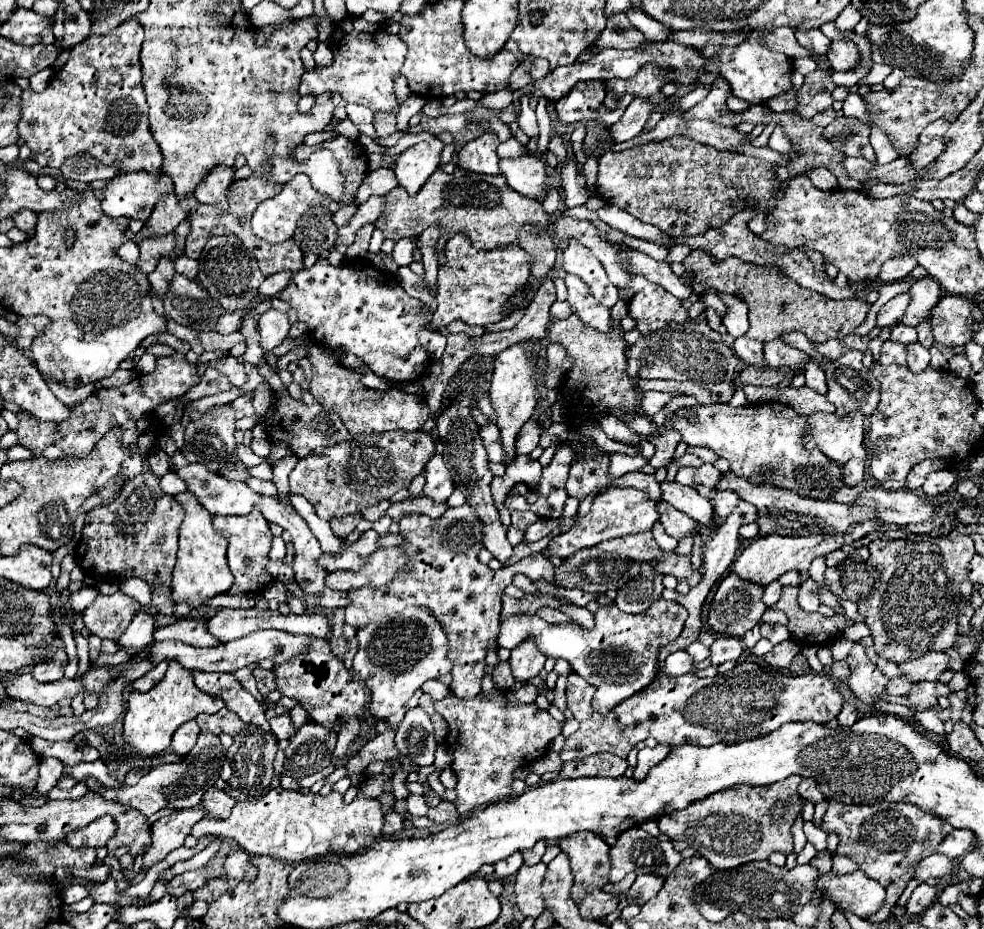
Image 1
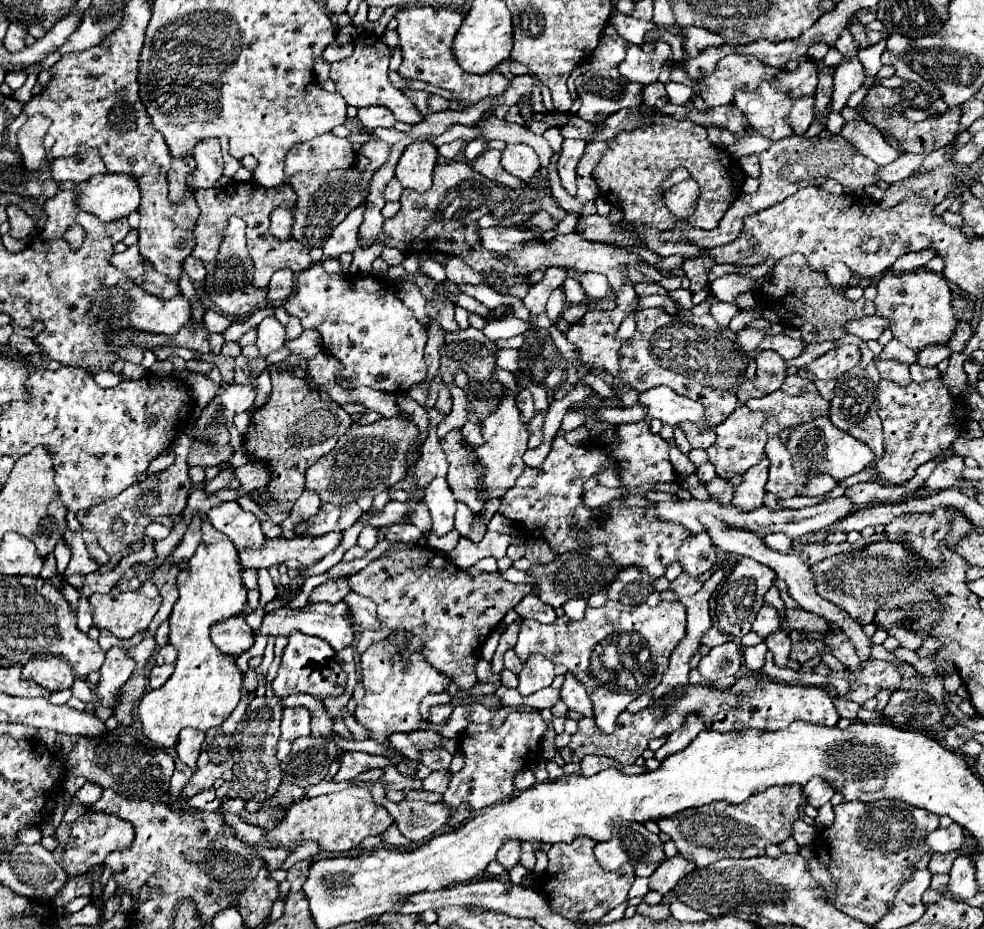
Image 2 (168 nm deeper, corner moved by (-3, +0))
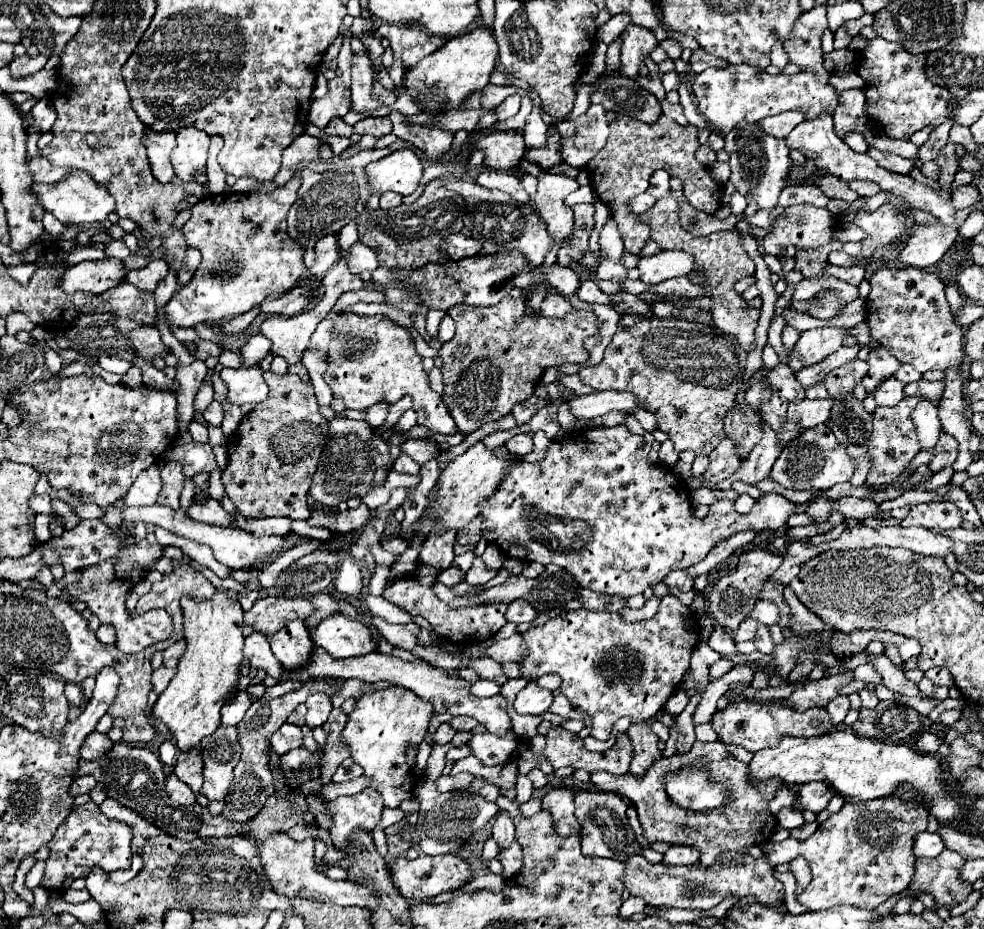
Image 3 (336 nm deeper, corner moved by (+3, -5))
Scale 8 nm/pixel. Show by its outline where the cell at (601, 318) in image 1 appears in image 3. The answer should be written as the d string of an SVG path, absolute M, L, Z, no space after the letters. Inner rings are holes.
M540 265L540 271L544 273L546 281L564 297L570 297L576 293L576 289L580 287L580 279L578 275L570 269L570 267L562 267L562 265Z

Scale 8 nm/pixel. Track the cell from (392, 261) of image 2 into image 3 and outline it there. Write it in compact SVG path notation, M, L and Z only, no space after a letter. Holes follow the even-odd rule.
M354 243L350 249L348 249L348 269L352 271L352 273L362 273L364 269L368 269L368 271L374 271L376 267L378 267L378 257L376 257L376 253L370 249L370 247L366 247L364 243Z

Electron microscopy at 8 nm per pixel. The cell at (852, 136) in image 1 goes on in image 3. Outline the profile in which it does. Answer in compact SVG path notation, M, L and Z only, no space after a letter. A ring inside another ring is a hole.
M874 147L868 149L868 155L870 155L880 167L884 167L884 169L888 169L888 171L892 171L892 173L908 173L908 175L910 175L912 169L914 169L914 165L912 165L910 159L904 159L904 157L900 157L900 155L892 155L892 153L882 153L882 151L874 149Z

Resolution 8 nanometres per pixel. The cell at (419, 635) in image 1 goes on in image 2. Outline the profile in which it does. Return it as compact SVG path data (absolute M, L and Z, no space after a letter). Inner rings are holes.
M394 630L388 638L372 644L360 658L360 674L366 690L364 700L358 704L354 716L370 730L370 738L386 744L392 732L414 732L418 720L420 700L426 694L444 692L450 686L450 678L438 672L424 656L424 642L420 636L408 630Z

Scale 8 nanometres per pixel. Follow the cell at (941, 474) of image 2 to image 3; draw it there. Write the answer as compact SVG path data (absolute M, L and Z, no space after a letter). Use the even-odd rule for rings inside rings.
M940 431L940 439L936 443L936 455L930 461L932 473L938 473L946 465L952 465L956 461L956 457L958 457L958 441L952 435L948 435L946 431Z

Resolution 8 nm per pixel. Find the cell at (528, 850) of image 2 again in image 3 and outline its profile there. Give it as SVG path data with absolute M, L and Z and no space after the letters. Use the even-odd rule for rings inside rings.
M514 841L508 849L500 851L496 859L502 863L502 877L504 877L504 879L510 879L510 877L514 877L514 875L520 871L520 867L522 867L522 847Z

